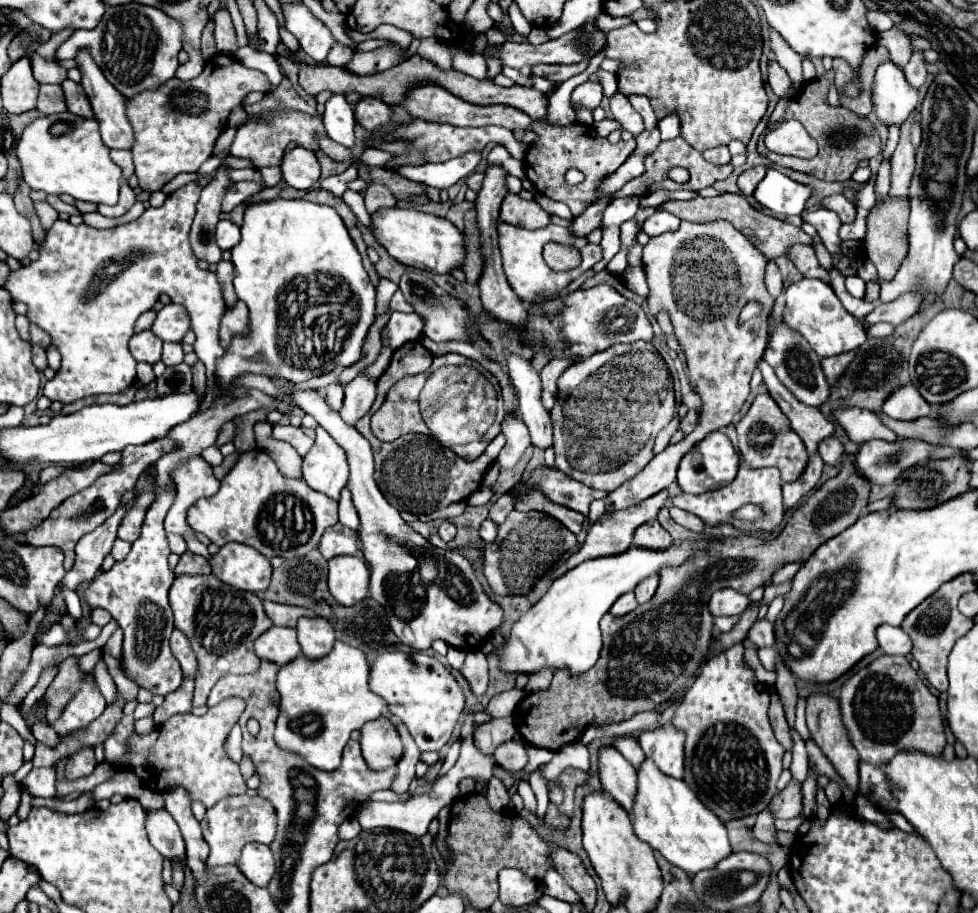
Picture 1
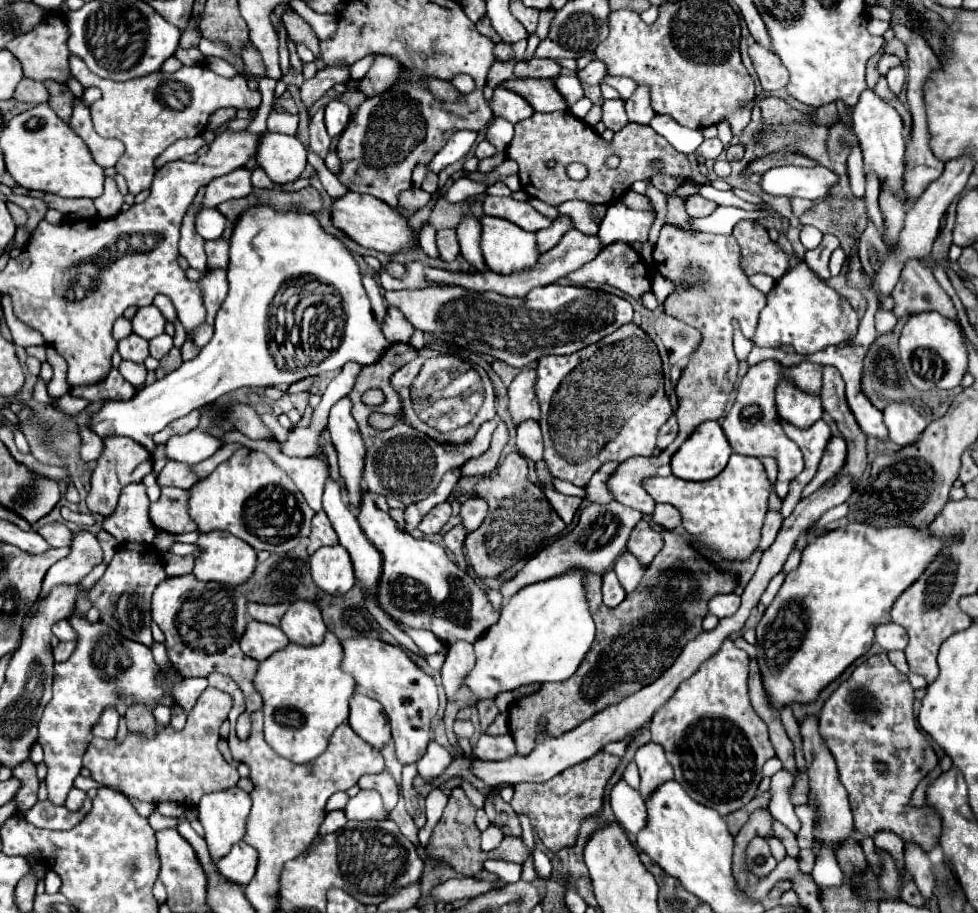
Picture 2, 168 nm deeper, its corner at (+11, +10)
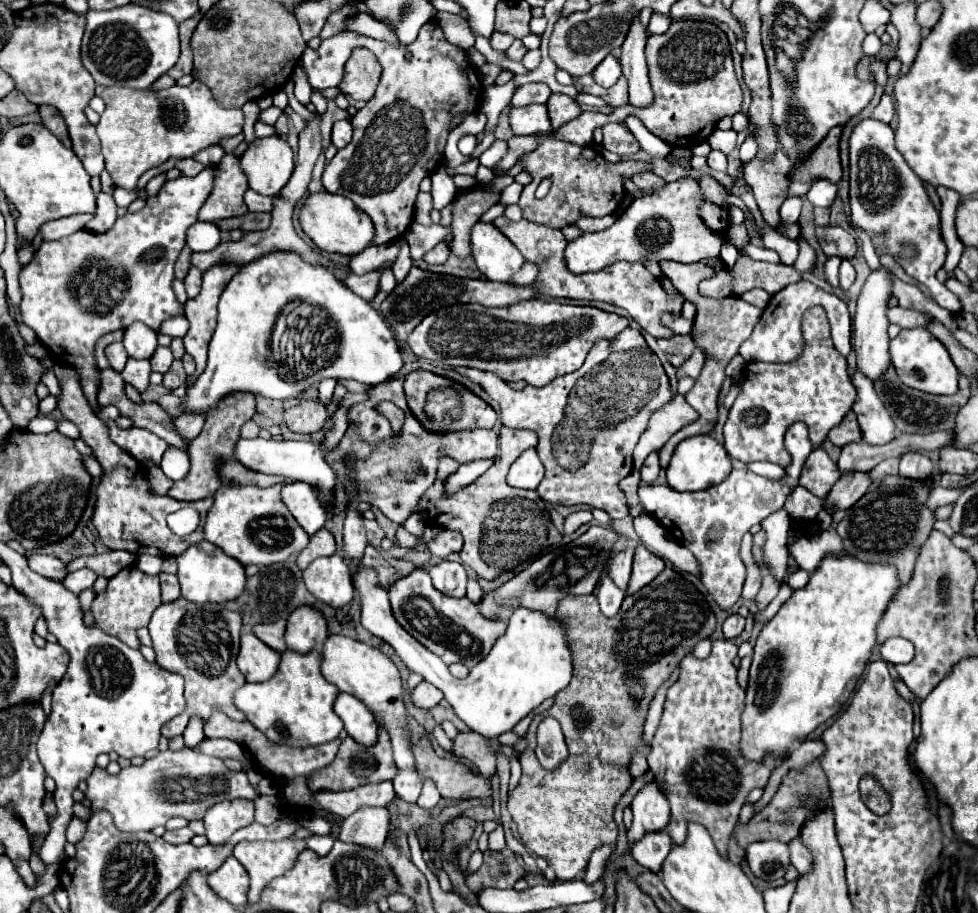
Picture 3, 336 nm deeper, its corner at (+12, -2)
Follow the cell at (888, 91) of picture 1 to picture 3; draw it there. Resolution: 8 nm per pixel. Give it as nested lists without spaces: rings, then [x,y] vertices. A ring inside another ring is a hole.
[[[876,118],[858,122],[850,136],[850,206],[854,226],[860,226],[868,234],[886,234],[884,252],[890,256],[898,256],[902,244],[914,246],[918,254],[902,262],[904,272],[916,278],[920,284],[928,286],[934,300],[942,308],[954,314],[962,308],[958,298],[934,276],[946,258],[946,246],[940,236],[940,216],[934,210],[922,180],[894,146],[894,130]]]

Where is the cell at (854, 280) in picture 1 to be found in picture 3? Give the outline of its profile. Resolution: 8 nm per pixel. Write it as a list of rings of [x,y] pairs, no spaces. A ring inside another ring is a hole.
[[[858,368],[850,376],[858,396],[854,400],[852,410],[858,416],[858,424],[862,430],[862,438],[866,444],[888,444],[894,438],[894,422],[886,412],[884,404],[876,396],[872,382]]]

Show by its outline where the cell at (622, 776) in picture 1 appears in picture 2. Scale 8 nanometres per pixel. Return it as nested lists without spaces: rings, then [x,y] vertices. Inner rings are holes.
[[[619,780],[617,786],[613,786],[611,808],[613,808],[619,824],[627,832],[637,834],[637,830],[641,830],[641,826],[645,826],[645,818],[647,818],[645,802],[637,790],[633,790],[631,786],[625,784],[625,780]]]

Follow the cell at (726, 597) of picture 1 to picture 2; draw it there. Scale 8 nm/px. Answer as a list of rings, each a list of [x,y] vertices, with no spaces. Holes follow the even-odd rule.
[[[723,594],[723,596],[715,596],[711,602],[709,602],[709,612],[715,614],[717,618],[727,618],[731,616],[733,612],[739,610],[739,596],[737,594]]]

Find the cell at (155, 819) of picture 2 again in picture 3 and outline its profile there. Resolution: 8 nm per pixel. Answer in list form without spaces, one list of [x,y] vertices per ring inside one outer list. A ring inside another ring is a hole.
[[[180,828],[180,830],[174,830],[174,832],[164,832],[164,840],[170,844],[182,844],[182,842],[188,842],[190,838],[194,836],[194,832],[190,828]]]

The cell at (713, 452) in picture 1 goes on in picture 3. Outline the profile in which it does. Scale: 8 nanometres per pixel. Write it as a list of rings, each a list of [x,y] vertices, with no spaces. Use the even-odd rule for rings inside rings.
[[[692,436],[682,440],[674,450],[672,462],[666,468],[666,478],[668,478],[668,486],[672,486],[678,492],[686,492],[686,490],[696,492],[720,484],[730,472],[732,472],[732,462],[720,442],[716,442],[712,436]]]

